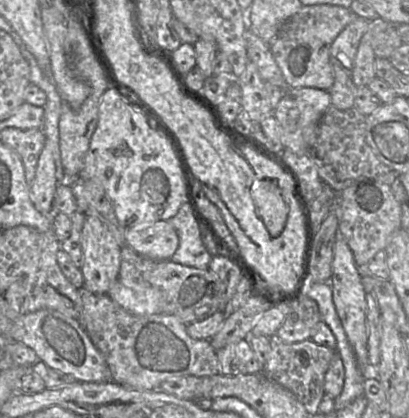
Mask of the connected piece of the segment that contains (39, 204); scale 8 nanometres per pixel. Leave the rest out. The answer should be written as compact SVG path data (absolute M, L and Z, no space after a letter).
M45 142L38 159L35 178L30 185L30 198L35 208L46 215L52 210L56 190L59 185L56 177L56 161L52 147Z

